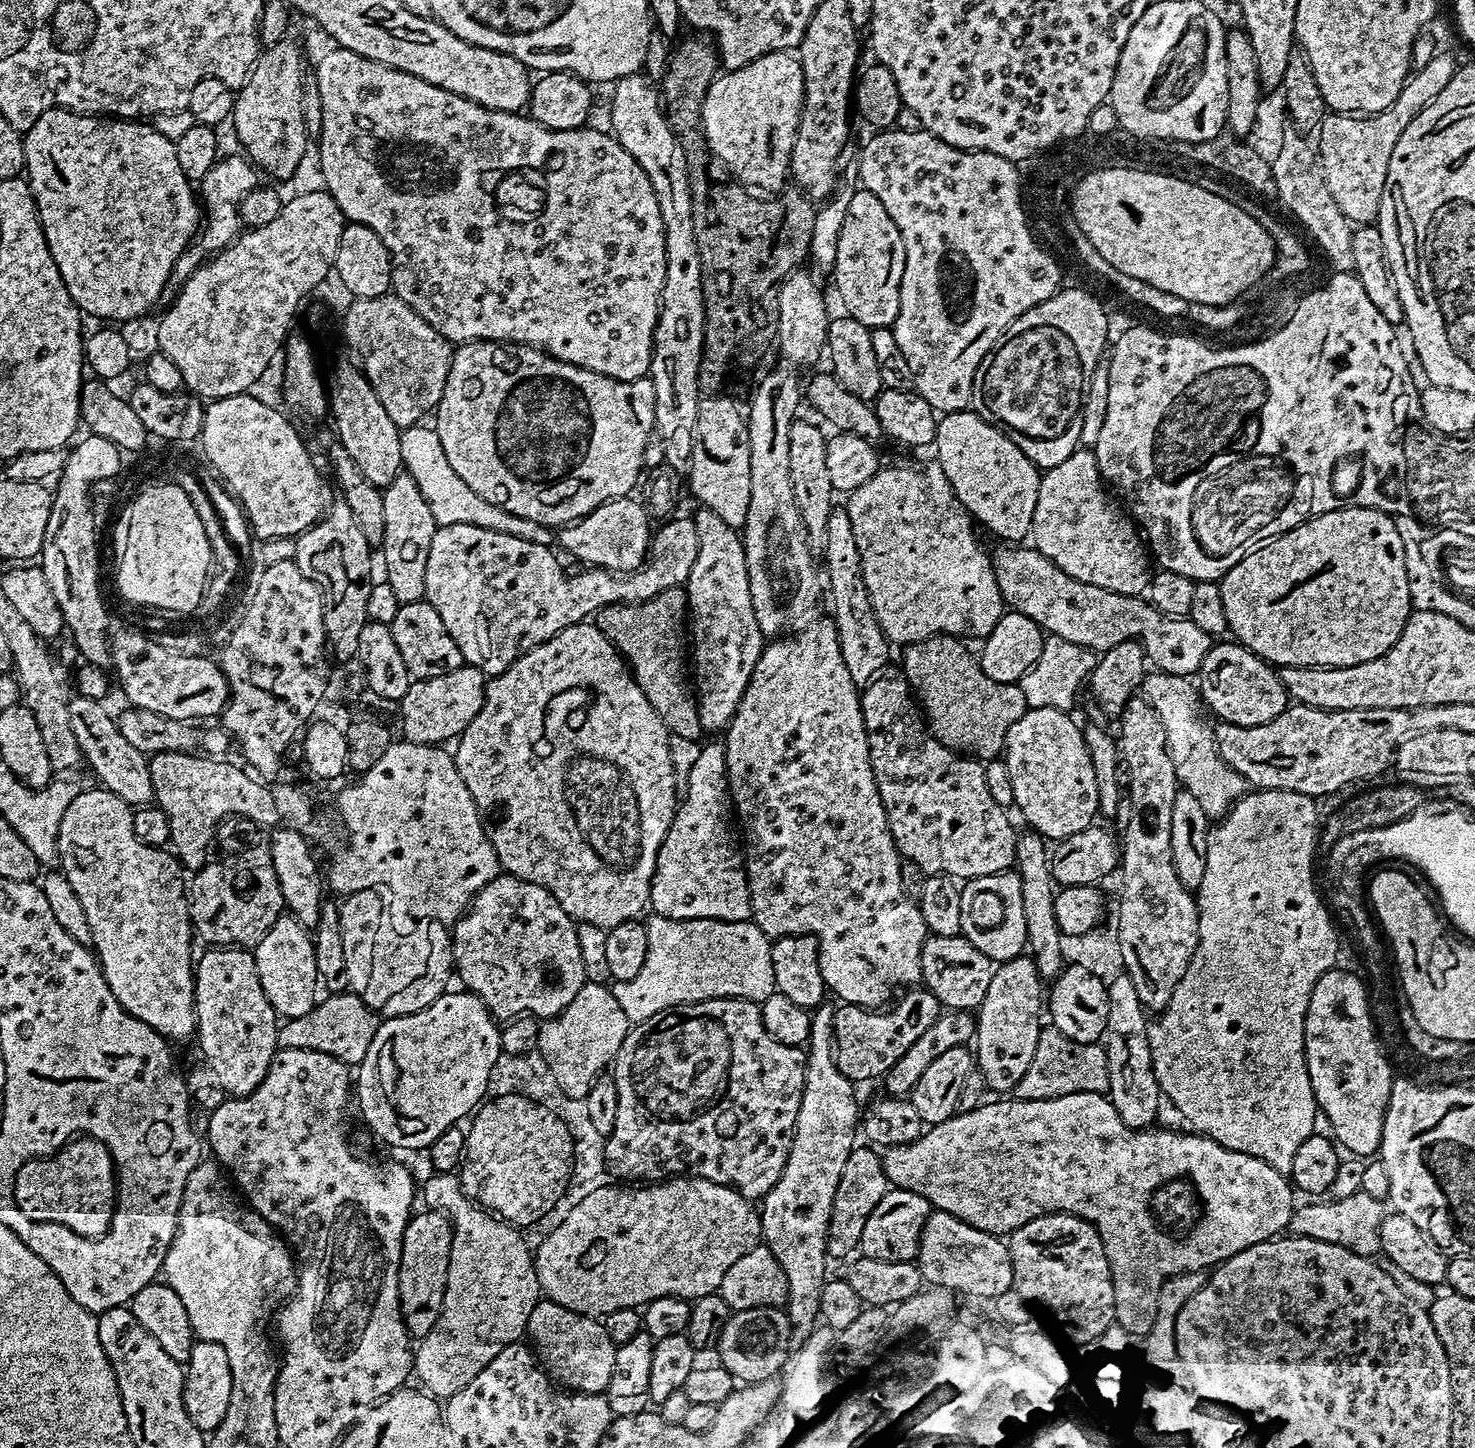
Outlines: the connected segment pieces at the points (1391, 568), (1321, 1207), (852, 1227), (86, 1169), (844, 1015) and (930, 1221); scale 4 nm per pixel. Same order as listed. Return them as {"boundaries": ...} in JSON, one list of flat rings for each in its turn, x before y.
{"boundaries":[[[1336,508,1249,550,1219,581,1228,632,1254,655,1285,668,1345,668,1386,654,1414,611,1406,578,1405,533,1392,520,1378,508]],[[1363,1190,1347,1198,1333,1200,1323,1199,1324,1202,1308,1202,1293,1209,1287,1233,1294,1236,1306,1236,1312,1240,1326,1241,1334,1245,1350,1248,1360,1256,1374,1258,1381,1251,1382,1242,1380,1228,1386,1215,1386,1206,1380,1198,1376,1198]],[[857,1146,852,1149,846,1162,846,1170,842,1170,842,1178,838,1182,832,1220,828,1224,828,1255,832,1258,848,1255,851,1257,859,1249,866,1218,870,1218,870,1210,874,1210,878,1202,882,1202,890,1187,881,1153,875,1147,867,1147]],[[83,1134,68,1140,56,1152,47,1158,33,1158,18,1166,14,1181,14,1195,16,1204,21,1210,40,1208,39,1219,54,1222,74,1230,74,1234,96,1239,108,1232,112,1216,116,1212,116,1190,118,1187,118,1173,116,1163,112,1161,110,1150,100,1140]],[[920,986,915,990,908,990,900,1001,895,1001,896,1009,893,1012,884,1012,888,1010,869,1010,862,1008,858,1004,841,1003,836,1008,834,1014,834,1038,836,1039,836,1065,838,1070,842,1070,842,1074,846,1074,846,1078,853,1082,859,1080,872,1080,883,1077,896,1064,898,1058,902,1058,902,1054,906,1054,906,1050,910,1050,910,1046,914,1046,914,1042,918,1042,918,1038,922,1038,922,1034,926,1034,926,1030,930,1030,930,1026,940,1017,942,1005,938,1002,938,998,934,993,929,992,927,987]],[[934,1210,926,1218,926,1226,920,1239,918,1267,925,1285,947,1288,957,1294,969,1292,970,1295,988,1302,995,1301,998,1294,1006,1294,1006,1290,1012,1287,1012,1263,1007,1243,999,1236,991,1236,989,1232,983,1232,954,1218,954,1214,949,1212]]]}

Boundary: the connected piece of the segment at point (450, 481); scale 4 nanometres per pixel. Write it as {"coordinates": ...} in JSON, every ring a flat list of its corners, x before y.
{"coordinates":[[413,426,401,431,403,467,409,476,418,482,418,490,422,490,422,498,430,506,430,514,434,514,439,526,454,526,455,524,469,524,470,526,482,526,486,530,498,530,502,534,514,534,518,538,526,538,535,544,551,545,554,540,553,529,522,518,518,514,510,514,499,508,497,504,486,502,454,474,454,466,446,462,446,450,442,450,442,442,438,442,438,434,435,427]]}

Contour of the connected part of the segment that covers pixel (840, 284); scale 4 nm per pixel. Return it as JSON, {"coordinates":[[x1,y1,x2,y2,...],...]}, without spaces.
{"coordinates":[[863,190,853,191,850,206,846,210,846,218,842,222,842,230,838,234,838,254,836,255,836,292,844,303,843,311,853,316,862,326,867,328,891,328,896,322,900,305,900,287,904,273,904,243,898,226,894,226,894,218,886,214,886,206,874,198,874,194]]}

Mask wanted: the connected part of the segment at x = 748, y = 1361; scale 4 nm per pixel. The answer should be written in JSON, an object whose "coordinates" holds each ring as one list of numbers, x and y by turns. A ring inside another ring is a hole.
{"coordinates":[[742,1308,729,1315,726,1326,714,1341,714,1349,720,1355,718,1364,737,1381,757,1384,763,1380,779,1377,784,1363,789,1363,793,1351,792,1327,787,1311,779,1308],[792,1348,792,1349,791,1349],[788,1351,789,1356,788,1356]]}

